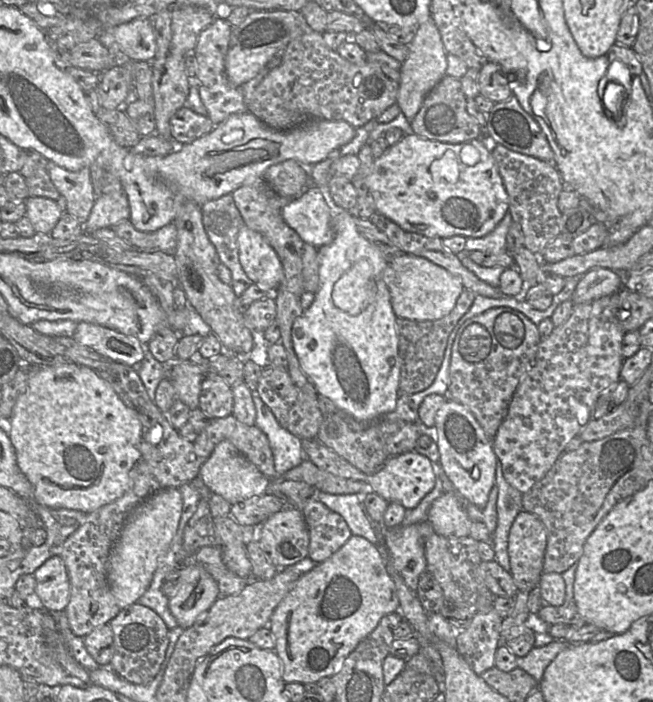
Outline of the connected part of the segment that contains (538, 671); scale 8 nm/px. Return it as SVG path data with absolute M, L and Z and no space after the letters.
M554 640L549 644L546 644L542 647L533 647L526 656L517 657L516 665L518 668L523 669L528 674L530 674L537 682L542 679L545 669L547 666L555 659L555 657L563 650L570 648L574 643L585 643L585 642L568 642L566 640Z

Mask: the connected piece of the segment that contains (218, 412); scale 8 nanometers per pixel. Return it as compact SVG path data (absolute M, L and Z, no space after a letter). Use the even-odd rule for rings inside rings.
M217 372L206 374L201 383L199 408L211 418L232 415L233 391Z

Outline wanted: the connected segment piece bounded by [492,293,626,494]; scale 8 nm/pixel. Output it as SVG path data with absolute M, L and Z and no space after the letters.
M617 293L602 297L589 303L574 304L572 307L572 313L566 322L560 326L554 327L551 334L547 338L541 339L534 364L522 378L516 392L514 393L509 403L507 414L502 421L494 440L492 441L495 455L502 464L504 478L513 488L517 489L522 494L528 492L538 481L540 481L546 475L558 457L565 451L566 445L574 437L578 436L583 426L585 426L593 418L596 403L602 391L608 389L611 385L620 380L620 370L624 360L621 354L621 346L623 337L626 332L623 330L618 320L616 319L616 308Z

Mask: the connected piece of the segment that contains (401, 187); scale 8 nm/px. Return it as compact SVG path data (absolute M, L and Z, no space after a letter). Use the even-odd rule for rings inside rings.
M416 134L404 135L381 157L374 159L366 185L374 198L376 212L407 232L430 238L483 237L509 210L509 197L496 162L478 139L450 144ZM467 144L479 152L479 160L474 165L466 165L460 160L460 151Z

